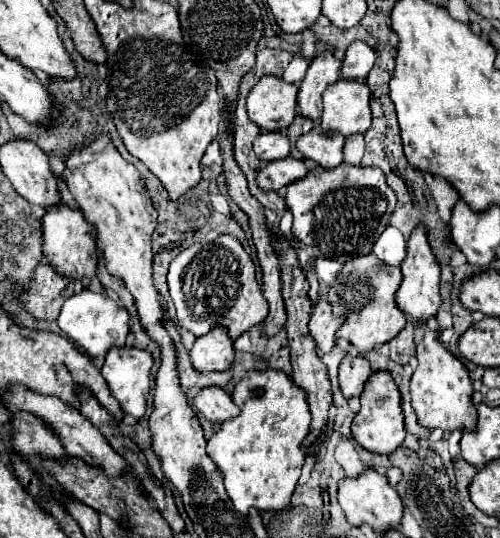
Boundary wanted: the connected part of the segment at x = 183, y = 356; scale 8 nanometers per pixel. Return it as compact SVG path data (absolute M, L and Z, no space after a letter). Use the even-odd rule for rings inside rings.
M165 319L165 329L171 333L171 337L175 341L175 347L177 347L177 365L179 365L179 379L181 379L181 387L183 389L191 389L193 391L193 389L205 389L205 387L211 387L211 385L225 387L231 381L231 377L233 377L231 371L225 371L223 377L217 377L217 373L199 373L199 371L195 371L193 365L191 365L189 353L181 345L179 333L175 329L175 323Z

